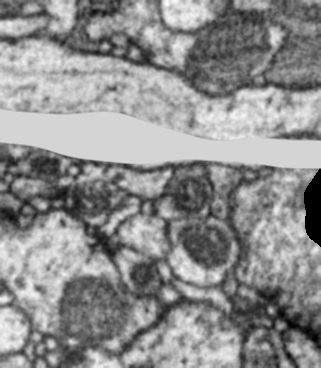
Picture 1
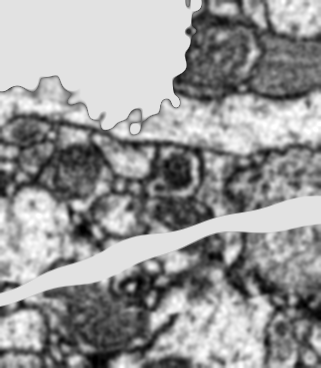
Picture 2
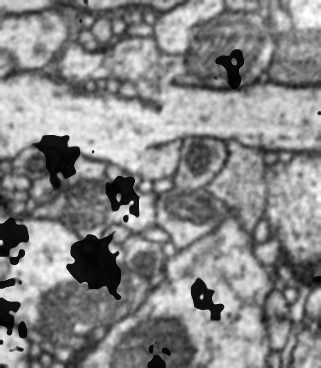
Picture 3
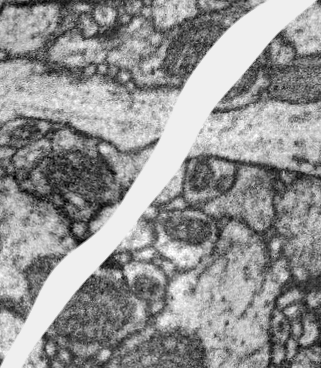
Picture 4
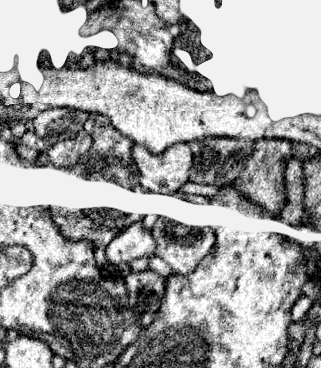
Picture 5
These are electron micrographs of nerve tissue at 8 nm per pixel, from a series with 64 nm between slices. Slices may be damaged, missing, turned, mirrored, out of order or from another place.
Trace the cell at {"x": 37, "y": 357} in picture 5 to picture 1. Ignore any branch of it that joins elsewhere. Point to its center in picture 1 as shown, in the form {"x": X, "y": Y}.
{"x": 1, "y": 329}

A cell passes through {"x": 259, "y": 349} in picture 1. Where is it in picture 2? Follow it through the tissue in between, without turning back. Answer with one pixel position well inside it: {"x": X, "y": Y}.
{"x": 285, "y": 348}

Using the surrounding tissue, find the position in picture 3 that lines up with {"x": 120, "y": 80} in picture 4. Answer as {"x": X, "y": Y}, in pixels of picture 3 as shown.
{"x": 123, "y": 101}

